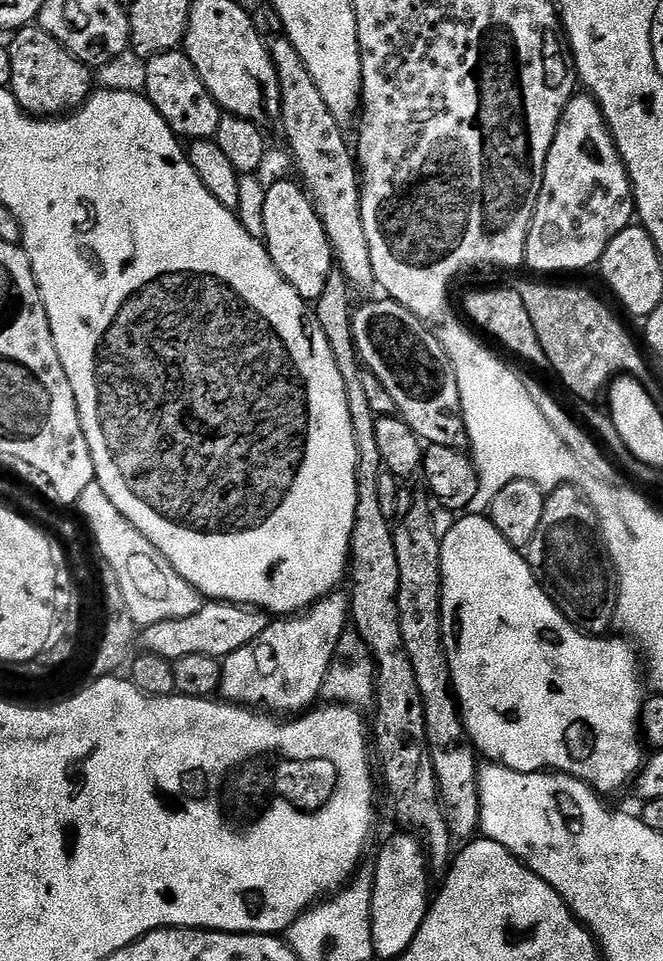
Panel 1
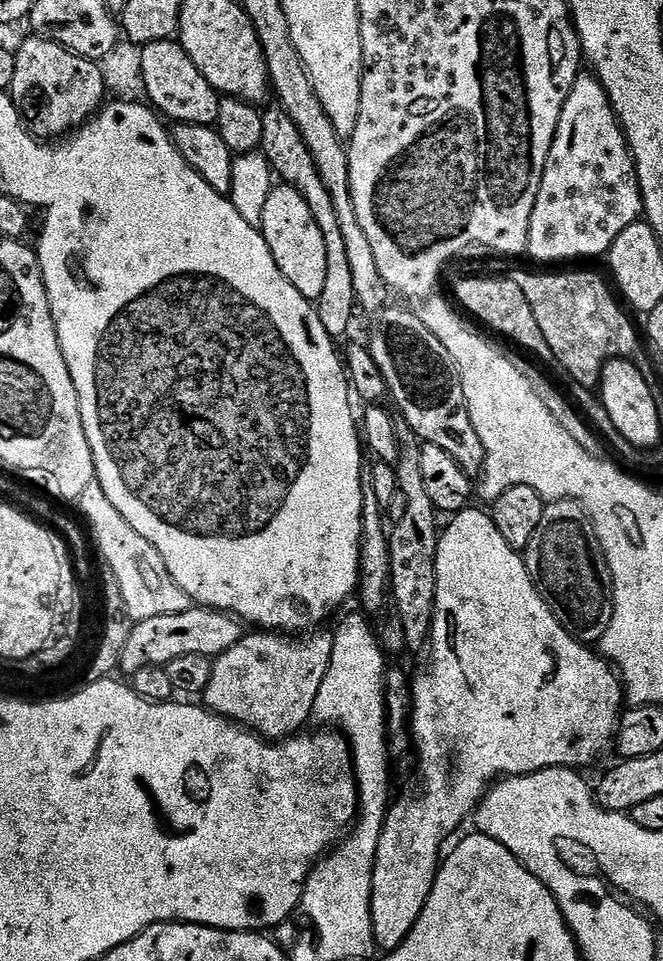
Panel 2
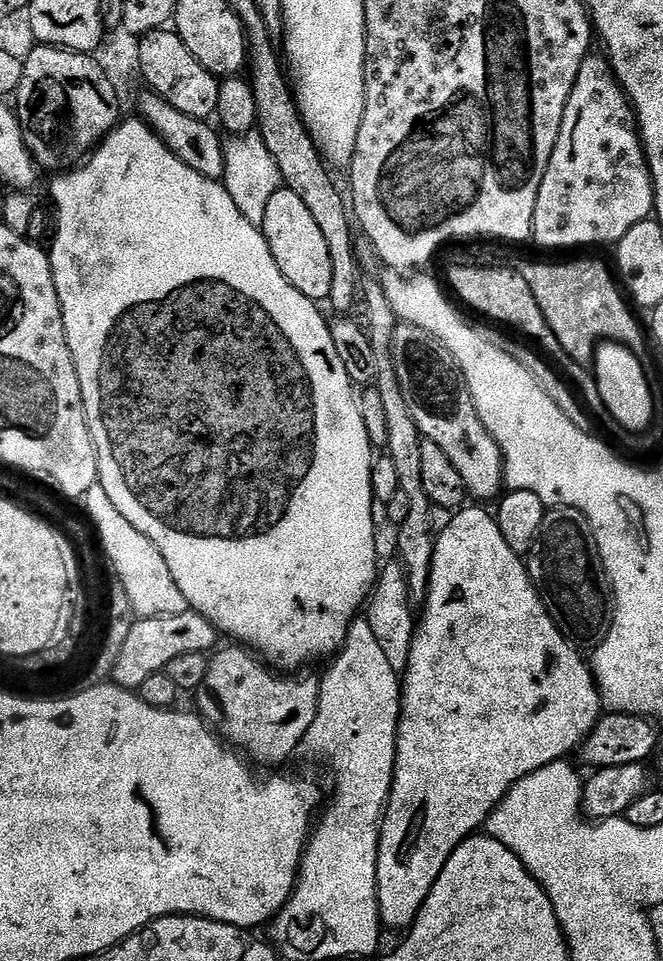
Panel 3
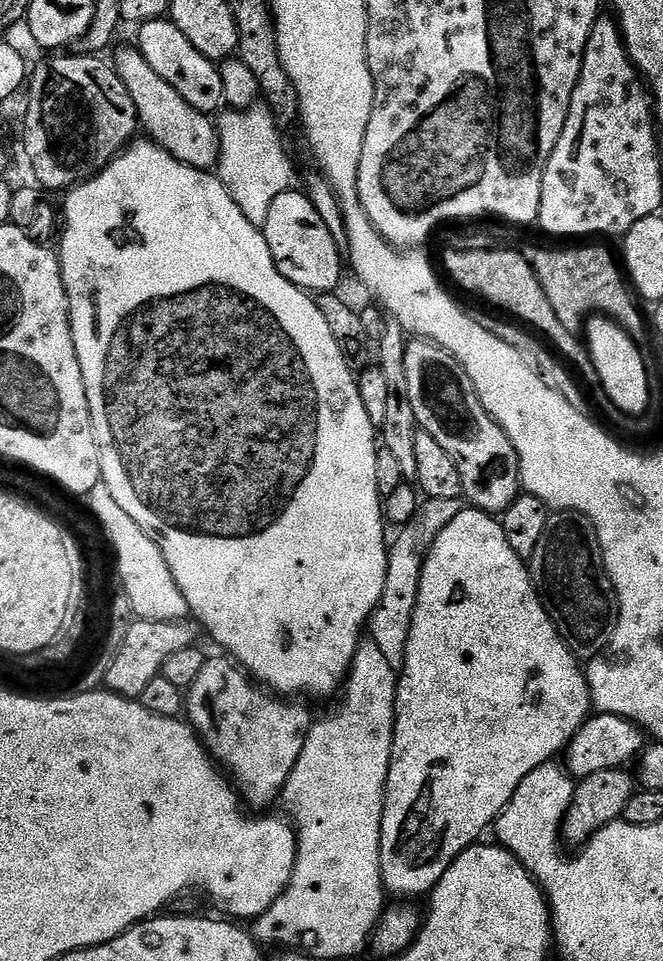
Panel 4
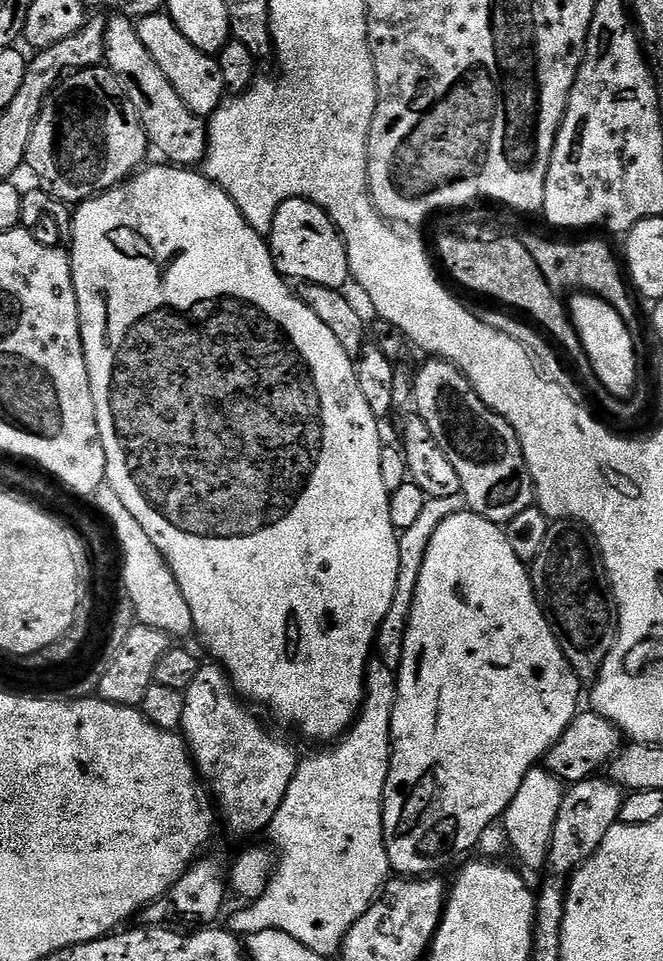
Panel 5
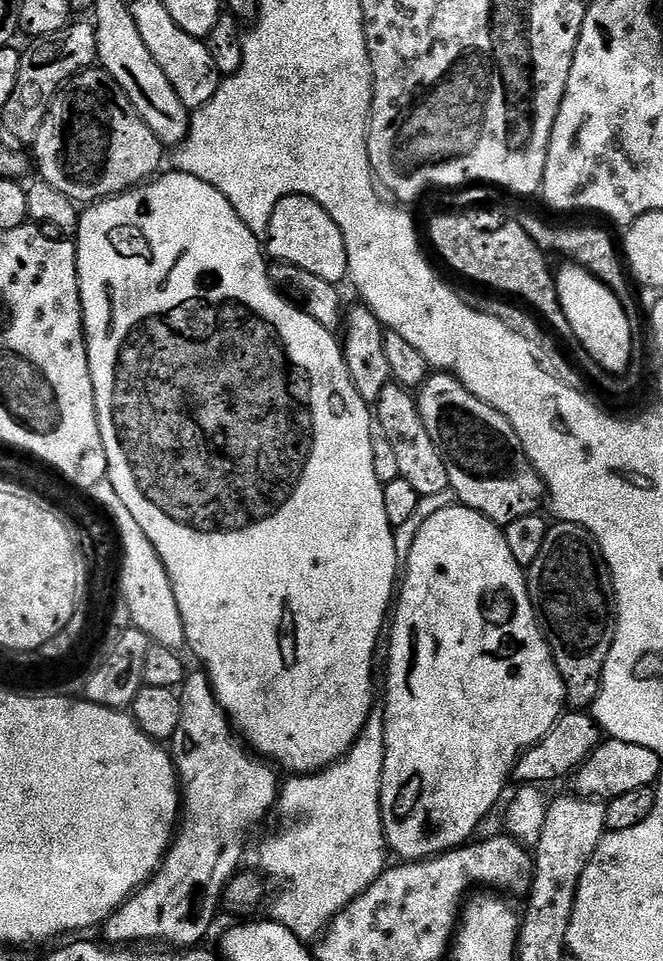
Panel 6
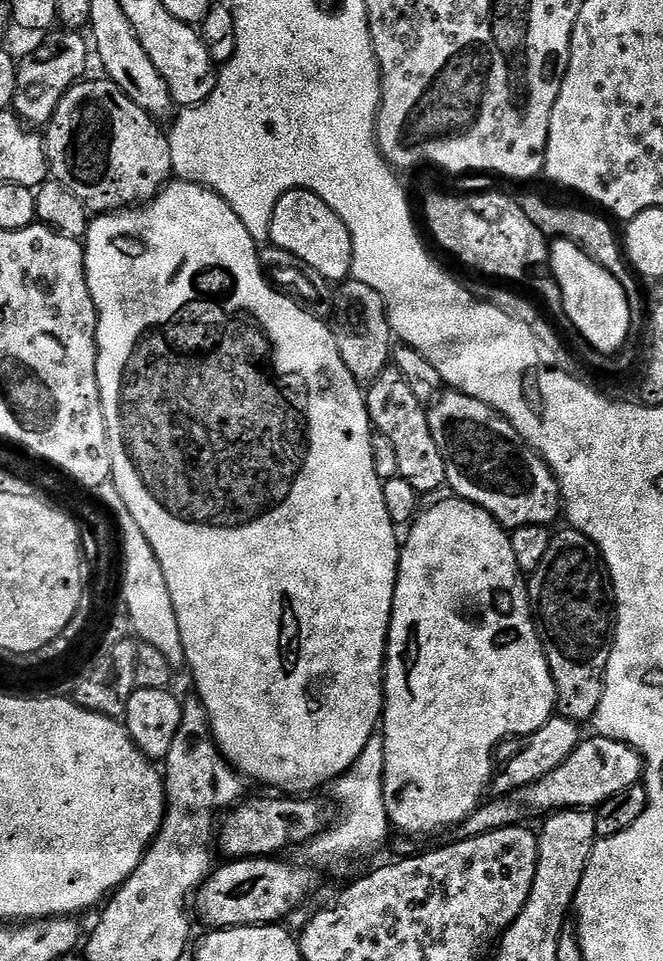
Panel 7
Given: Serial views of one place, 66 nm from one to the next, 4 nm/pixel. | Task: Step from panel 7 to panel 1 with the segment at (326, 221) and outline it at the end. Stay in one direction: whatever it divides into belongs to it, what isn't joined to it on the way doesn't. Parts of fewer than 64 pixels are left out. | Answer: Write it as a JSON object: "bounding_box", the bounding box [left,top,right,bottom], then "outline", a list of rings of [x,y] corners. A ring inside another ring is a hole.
{"bounding_box":[262,179,334,302],"outline":[[[295,179],[292,180],[267,185],[262,206],[263,243],[285,282],[294,286],[301,298],[314,302],[322,290],[326,290],[326,282],[334,270],[334,255],[316,207],[312,205],[312,197]]]}

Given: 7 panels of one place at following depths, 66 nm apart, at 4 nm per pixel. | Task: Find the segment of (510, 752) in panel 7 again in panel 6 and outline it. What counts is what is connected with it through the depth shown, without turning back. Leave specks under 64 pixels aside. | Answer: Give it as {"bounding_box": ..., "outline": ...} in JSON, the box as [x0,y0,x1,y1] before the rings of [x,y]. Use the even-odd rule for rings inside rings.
{"bounding_box":[511,710,602,786],"outline":[[[568,710],[558,718],[554,727],[534,746],[524,749],[516,766],[512,770],[511,779],[517,780],[520,786],[545,786],[551,780],[571,777],[577,768],[584,765],[590,754],[602,742],[600,725],[596,719],[584,710]]]}

